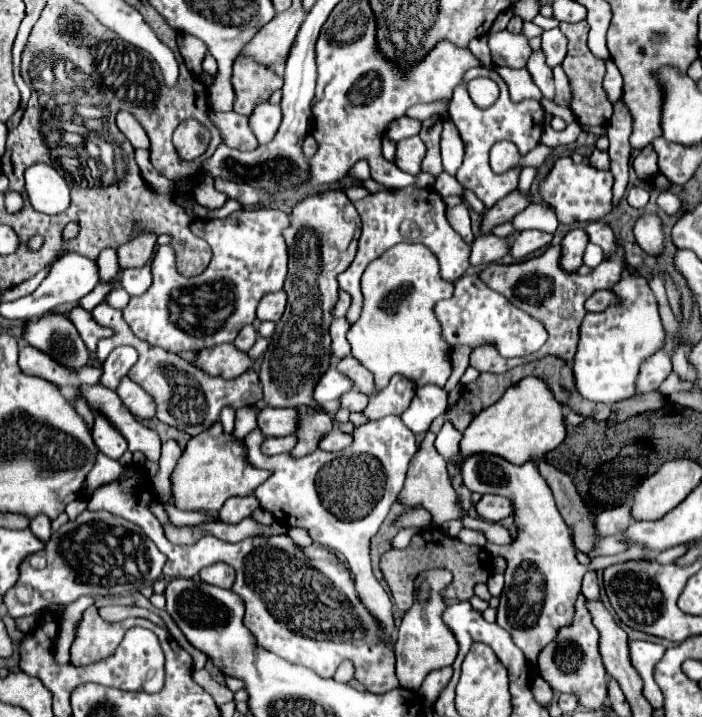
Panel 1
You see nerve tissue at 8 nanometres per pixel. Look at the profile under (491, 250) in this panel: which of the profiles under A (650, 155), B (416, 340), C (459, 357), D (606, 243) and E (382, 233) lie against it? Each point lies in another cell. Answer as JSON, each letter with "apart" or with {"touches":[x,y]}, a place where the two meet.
{"A":"apart","B":"apart","C":"apart","D":"apart","E":{"touches":[468,256]}}

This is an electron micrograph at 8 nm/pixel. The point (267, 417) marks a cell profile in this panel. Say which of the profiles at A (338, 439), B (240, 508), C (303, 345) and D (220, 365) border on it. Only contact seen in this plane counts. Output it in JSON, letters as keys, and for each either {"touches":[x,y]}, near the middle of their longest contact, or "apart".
{"A":"apart","B":"apart","C":{"touches":[281,407]},"D":"apart"}

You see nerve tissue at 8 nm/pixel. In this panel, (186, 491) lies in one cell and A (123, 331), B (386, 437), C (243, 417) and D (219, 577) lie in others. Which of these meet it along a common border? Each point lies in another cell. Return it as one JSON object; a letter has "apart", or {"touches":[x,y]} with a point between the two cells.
{"A":{"touches":[206,430]},"B":{"touches":[255,467]},"C":{"touches":[235,437]},"D":"apart"}

